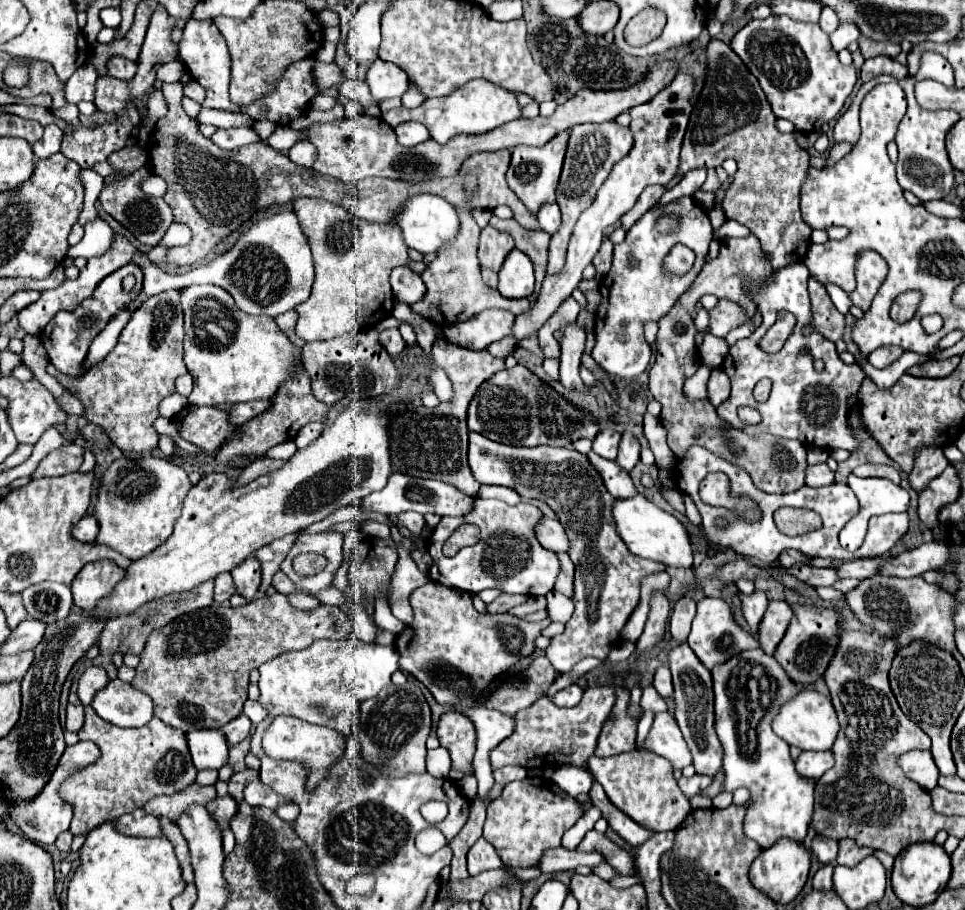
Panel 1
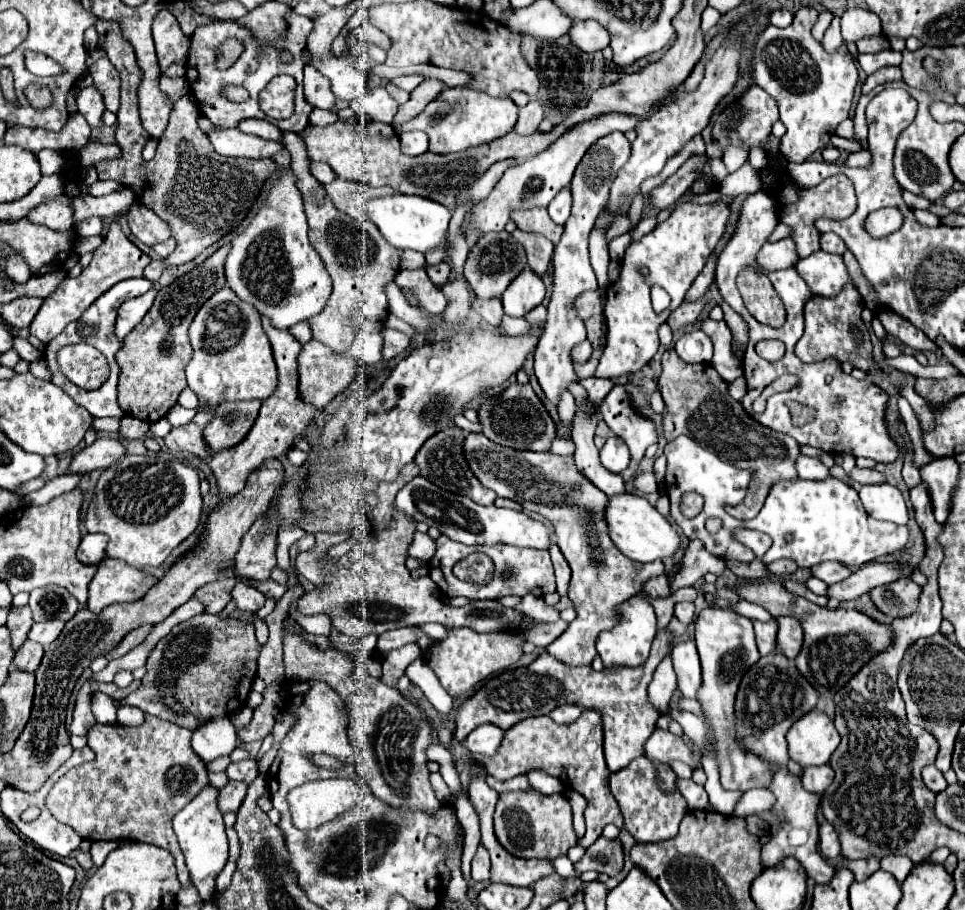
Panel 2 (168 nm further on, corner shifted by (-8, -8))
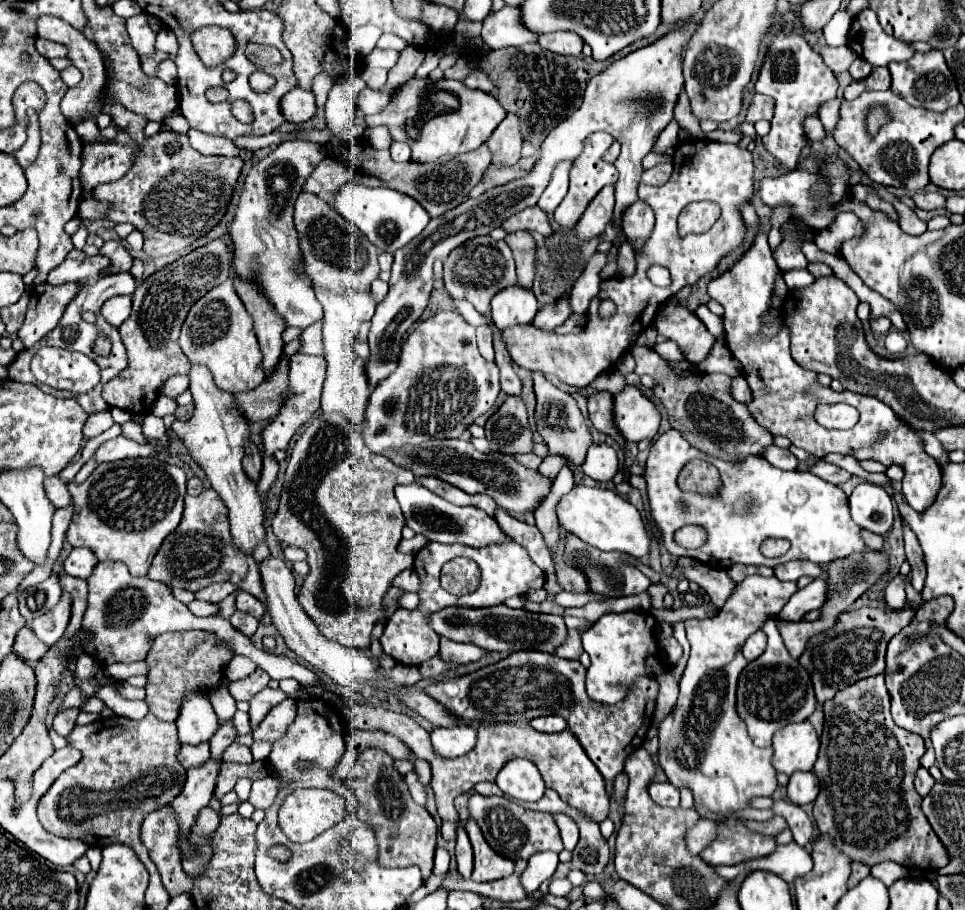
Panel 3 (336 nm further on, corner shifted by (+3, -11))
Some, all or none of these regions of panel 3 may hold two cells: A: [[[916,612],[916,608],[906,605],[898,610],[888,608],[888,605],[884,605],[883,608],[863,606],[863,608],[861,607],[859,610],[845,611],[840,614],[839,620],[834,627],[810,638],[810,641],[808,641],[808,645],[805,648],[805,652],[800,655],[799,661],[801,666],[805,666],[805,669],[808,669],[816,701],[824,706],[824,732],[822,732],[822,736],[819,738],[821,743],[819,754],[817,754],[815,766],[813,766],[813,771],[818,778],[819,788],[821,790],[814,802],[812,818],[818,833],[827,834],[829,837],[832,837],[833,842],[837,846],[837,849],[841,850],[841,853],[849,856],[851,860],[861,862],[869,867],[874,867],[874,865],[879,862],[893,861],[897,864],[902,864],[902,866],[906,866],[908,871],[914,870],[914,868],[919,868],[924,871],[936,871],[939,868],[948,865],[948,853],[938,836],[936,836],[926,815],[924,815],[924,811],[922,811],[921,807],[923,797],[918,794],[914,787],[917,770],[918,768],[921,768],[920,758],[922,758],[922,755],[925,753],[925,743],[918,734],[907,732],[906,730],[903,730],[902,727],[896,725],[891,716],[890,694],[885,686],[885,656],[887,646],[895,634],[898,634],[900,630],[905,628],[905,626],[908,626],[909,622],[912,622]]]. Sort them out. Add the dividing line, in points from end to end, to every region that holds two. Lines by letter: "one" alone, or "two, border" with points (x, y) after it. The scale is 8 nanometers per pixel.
A: two, border (884, 675), (876, 674), (870, 677), (863, 677), (854, 683), (844, 686), (822, 704)

